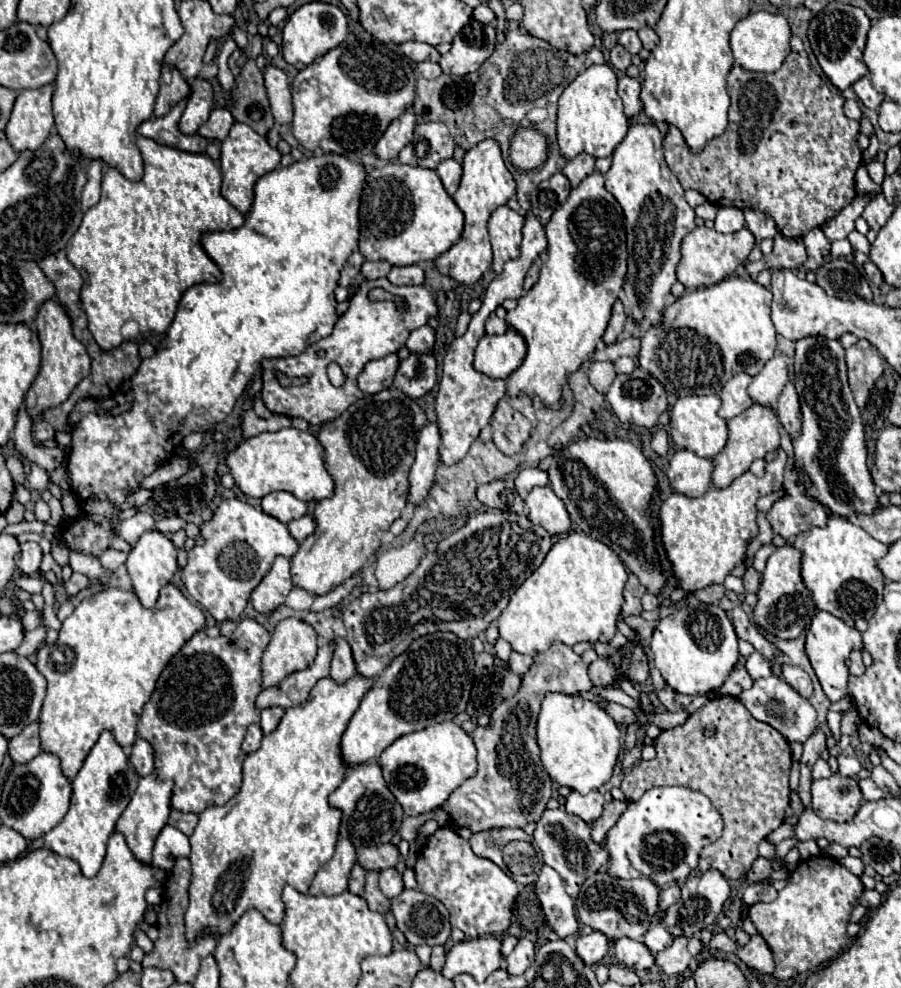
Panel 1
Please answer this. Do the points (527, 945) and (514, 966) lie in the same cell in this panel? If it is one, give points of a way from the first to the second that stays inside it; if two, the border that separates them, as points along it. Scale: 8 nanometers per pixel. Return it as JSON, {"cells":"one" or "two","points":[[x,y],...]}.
{"cells":"one","points":[[521,956]]}

